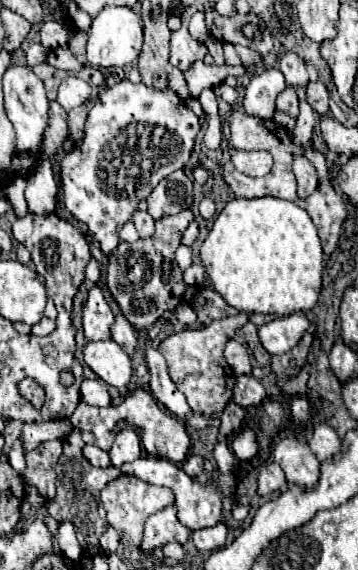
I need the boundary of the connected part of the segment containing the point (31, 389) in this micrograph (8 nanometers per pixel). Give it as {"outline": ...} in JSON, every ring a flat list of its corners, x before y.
{"outline":[[25,379,19,383,21,395,25,395,35,407,41,407,45,401,45,389,41,389,41,385,37,385,37,381,33,379]]}

